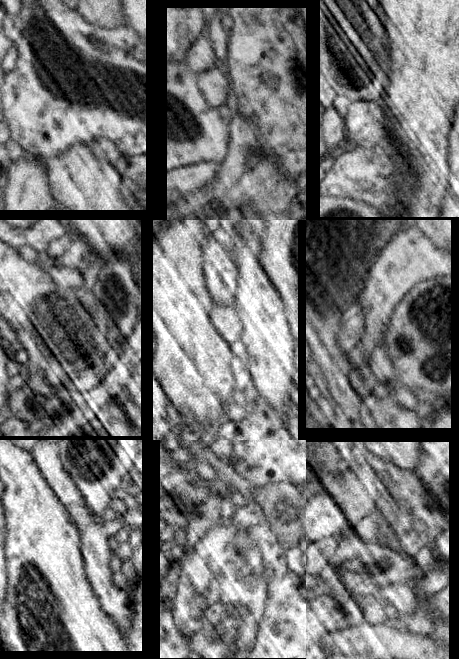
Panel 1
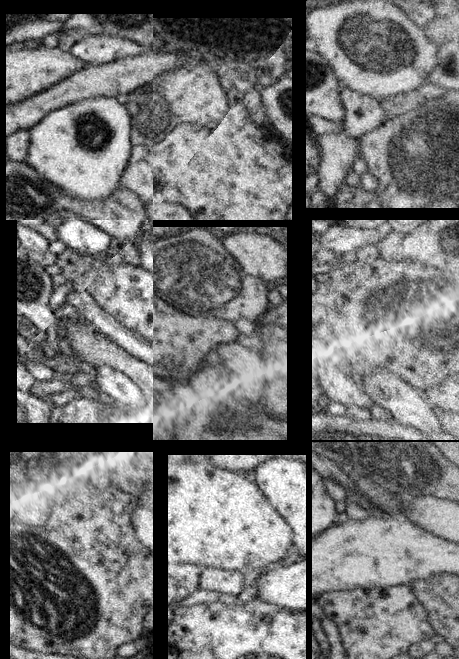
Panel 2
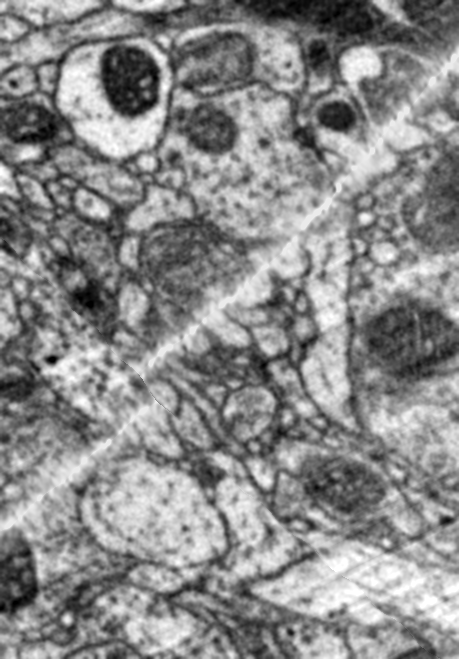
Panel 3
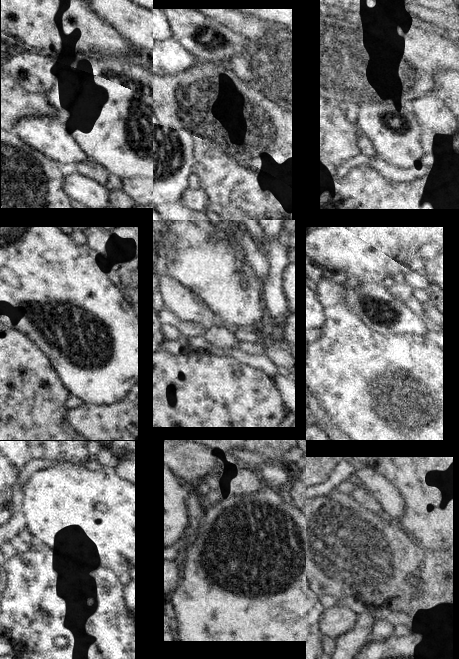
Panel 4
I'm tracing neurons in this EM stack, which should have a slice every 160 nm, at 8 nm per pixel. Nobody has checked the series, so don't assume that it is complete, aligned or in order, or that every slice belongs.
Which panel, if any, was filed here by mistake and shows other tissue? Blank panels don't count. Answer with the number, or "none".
1

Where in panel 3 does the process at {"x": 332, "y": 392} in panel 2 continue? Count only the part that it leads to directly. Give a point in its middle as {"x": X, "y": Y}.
{"x": 284, "y": 378}

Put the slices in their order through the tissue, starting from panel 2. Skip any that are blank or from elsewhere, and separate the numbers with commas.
2, 3, 4

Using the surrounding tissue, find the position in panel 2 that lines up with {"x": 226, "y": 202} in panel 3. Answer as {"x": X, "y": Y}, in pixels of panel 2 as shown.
{"x": 213, "y": 211}

